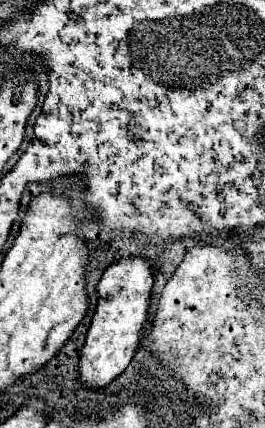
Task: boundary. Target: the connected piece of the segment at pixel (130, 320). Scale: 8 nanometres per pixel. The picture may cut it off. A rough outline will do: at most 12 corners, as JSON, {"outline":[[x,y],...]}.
{"outline":[[113,263],[77,373],[103,389],[125,371],[147,321],[153,269]]}

